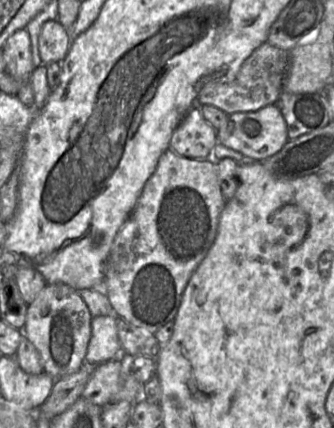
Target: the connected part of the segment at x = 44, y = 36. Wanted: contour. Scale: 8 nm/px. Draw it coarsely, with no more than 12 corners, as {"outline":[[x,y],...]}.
{"outline":[[58,20],[42,25],[38,47],[43,64],[62,62],[70,32]]}

